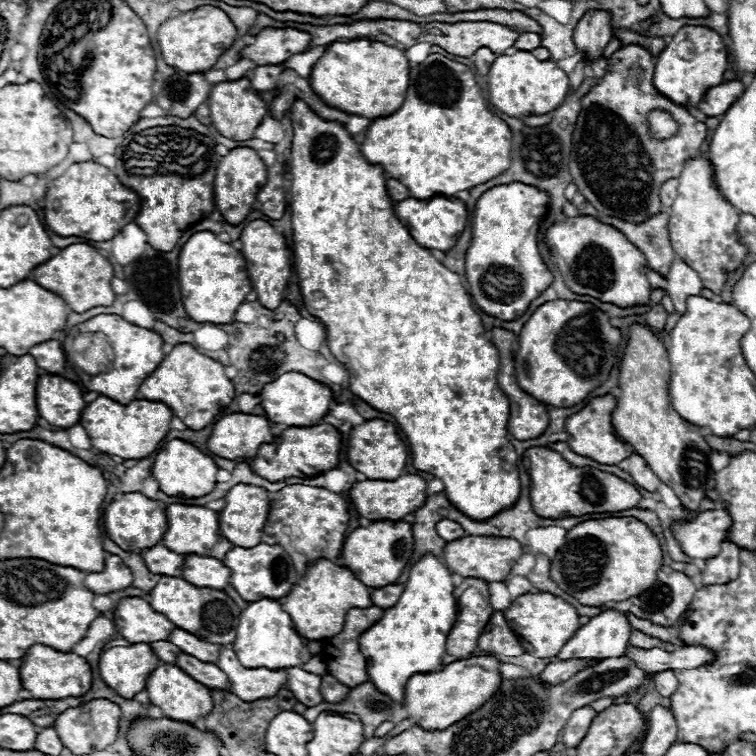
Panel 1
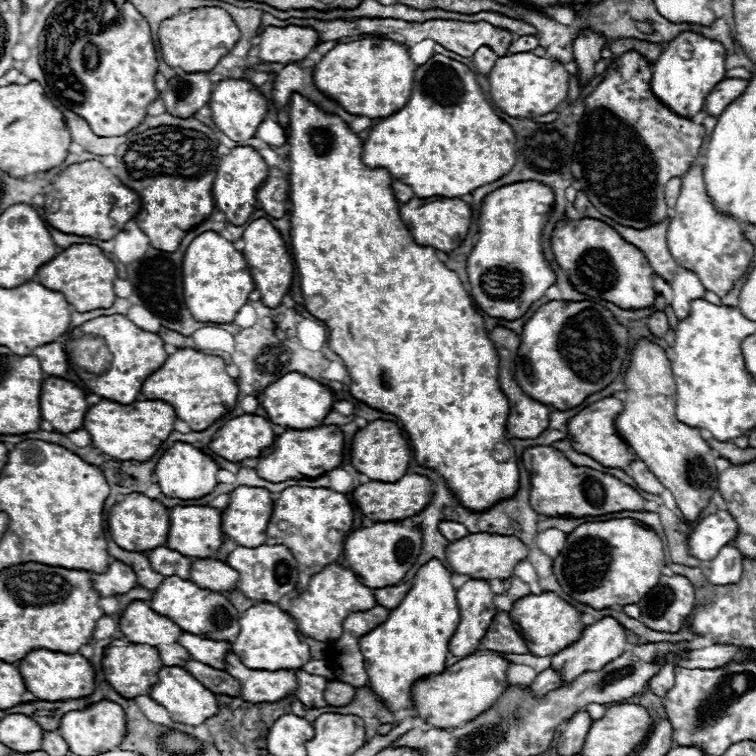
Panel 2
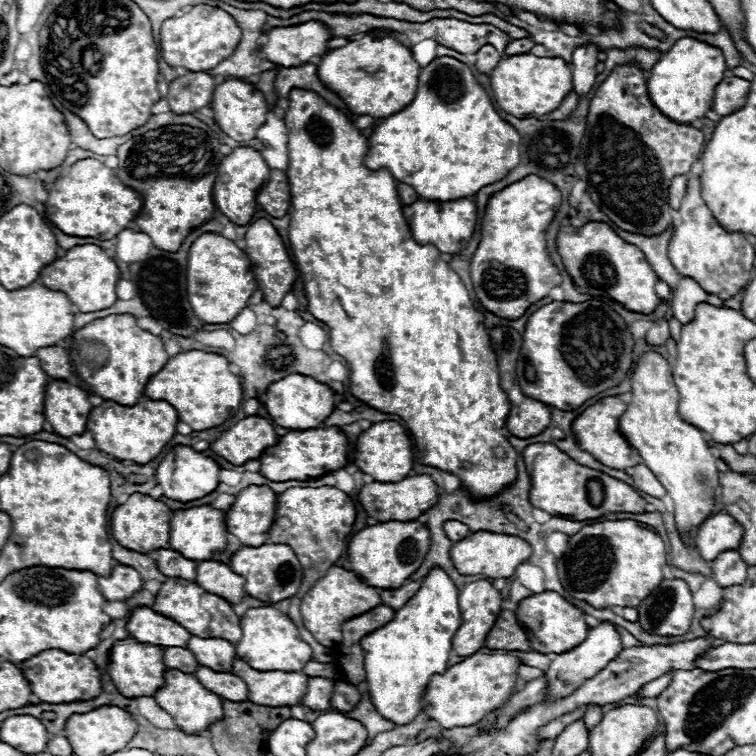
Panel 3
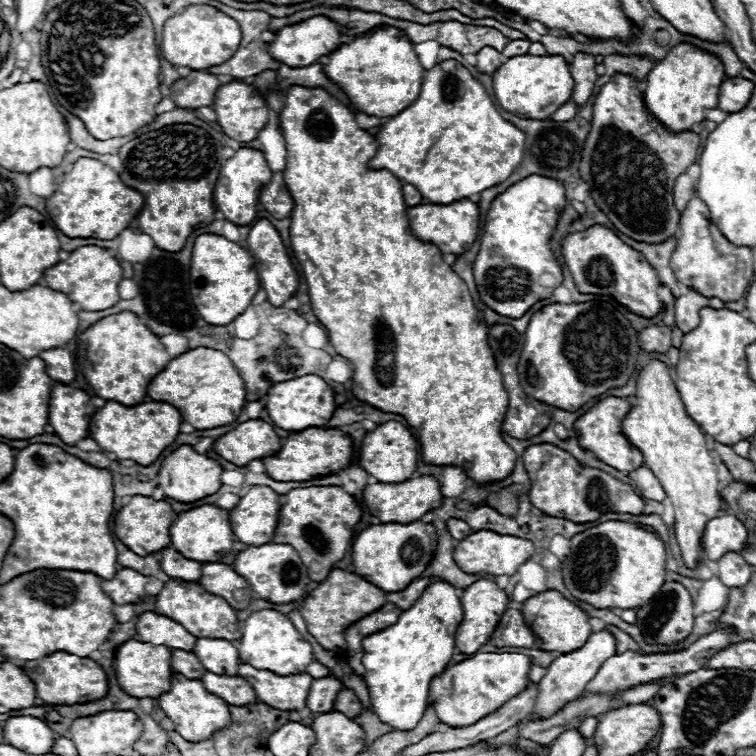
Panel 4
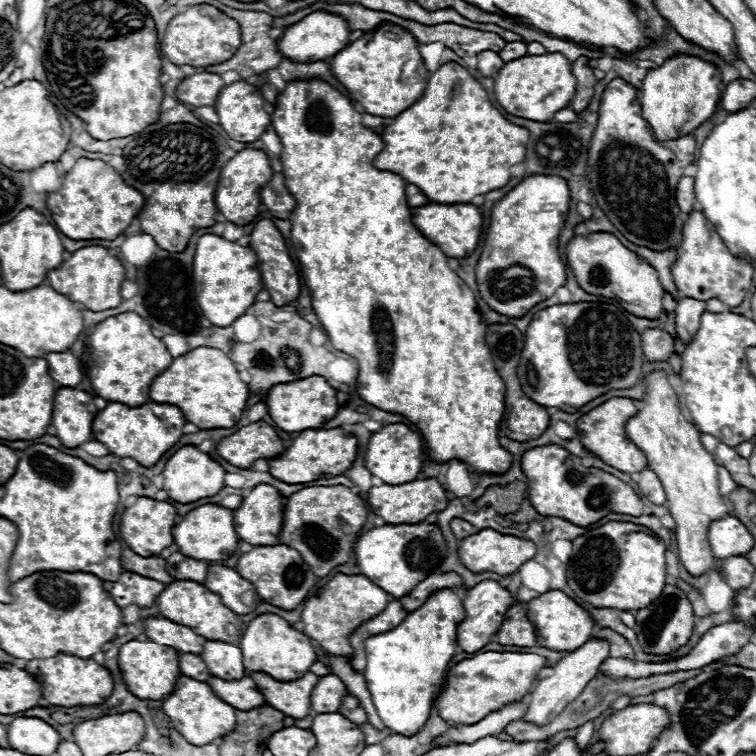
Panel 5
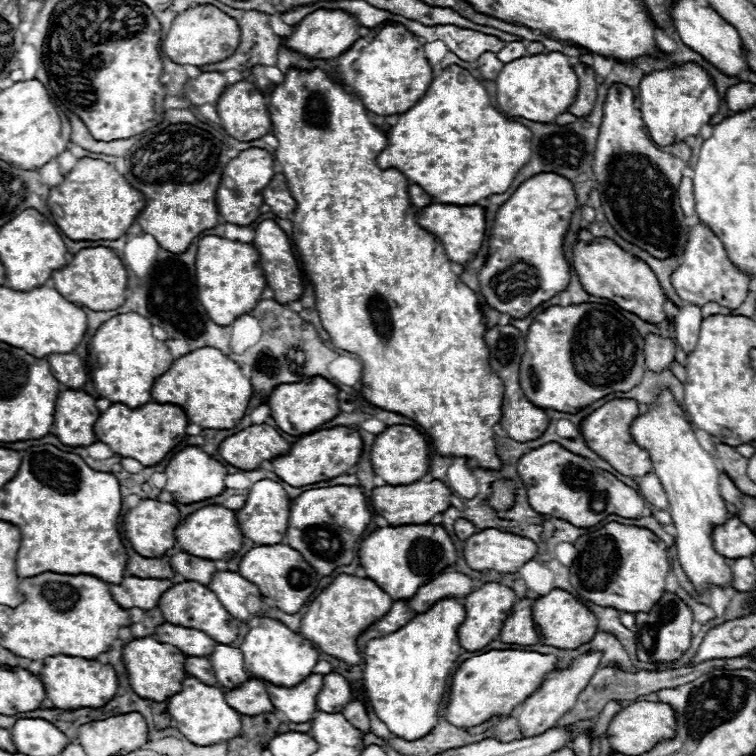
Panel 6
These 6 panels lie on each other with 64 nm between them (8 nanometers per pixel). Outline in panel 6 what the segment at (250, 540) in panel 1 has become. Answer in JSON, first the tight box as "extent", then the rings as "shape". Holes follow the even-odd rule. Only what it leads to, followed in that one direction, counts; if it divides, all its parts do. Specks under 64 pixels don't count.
{"extent":[236,480,290,544],"shape":[[[260,480],[250,488],[246,504],[236,510],[240,532],[254,544],[278,544],[288,528],[288,508],[290,498],[284,488]]]}

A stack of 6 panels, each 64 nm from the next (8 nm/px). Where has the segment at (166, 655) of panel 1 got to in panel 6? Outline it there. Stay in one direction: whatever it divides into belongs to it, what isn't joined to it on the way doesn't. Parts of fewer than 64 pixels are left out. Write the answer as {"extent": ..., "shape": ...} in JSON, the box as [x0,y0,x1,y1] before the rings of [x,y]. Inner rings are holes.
{"extent":[184,656,218,684],"shape":[[[186,656],[184,660],[184,670],[188,676],[196,676],[198,680],[204,680],[204,684],[218,684],[214,670],[206,658],[198,656]]]}

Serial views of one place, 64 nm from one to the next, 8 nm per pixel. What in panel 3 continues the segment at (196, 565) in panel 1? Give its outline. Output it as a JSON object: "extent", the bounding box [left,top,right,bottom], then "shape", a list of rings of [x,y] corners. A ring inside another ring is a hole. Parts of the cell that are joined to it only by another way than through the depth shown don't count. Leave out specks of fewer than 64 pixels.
{"extent":[196,560,244,604],"shape":[[[202,560],[196,566],[196,580],[198,586],[202,586],[206,592],[218,594],[232,604],[240,602],[244,592],[244,578],[236,574],[230,566],[216,562],[216,560]]]}

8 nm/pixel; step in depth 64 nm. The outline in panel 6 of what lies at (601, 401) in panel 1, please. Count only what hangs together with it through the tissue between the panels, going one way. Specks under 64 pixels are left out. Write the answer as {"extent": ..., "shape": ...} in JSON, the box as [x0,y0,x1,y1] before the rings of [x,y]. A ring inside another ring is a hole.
{"extent":[580,398,652,476],"shape":[[[616,398],[588,414],[580,422],[580,432],[584,436],[586,446],[596,452],[602,460],[606,460],[612,468],[616,468],[624,476],[644,476],[652,472],[652,462],[646,450],[642,450],[638,444],[634,444],[630,436],[630,424],[640,416],[640,406],[636,400],[626,400],[626,398]]]}

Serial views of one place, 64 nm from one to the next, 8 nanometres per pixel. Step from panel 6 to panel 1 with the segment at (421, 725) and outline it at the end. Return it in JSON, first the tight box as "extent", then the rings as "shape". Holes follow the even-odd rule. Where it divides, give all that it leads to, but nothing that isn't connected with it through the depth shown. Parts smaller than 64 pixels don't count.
{"extent":[360,556,456,704],"shape":[[[434,556],[420,558],[408,574],[406,588],[400,600],[384,610],[382,618],[360,634],[360,652],[368,660],[368,678],[376,688],[402,704],[404,686],[416,672],[432,672],[442,662],[446,652],[446,636],[456,620],[454,584],[448,568]]]}

